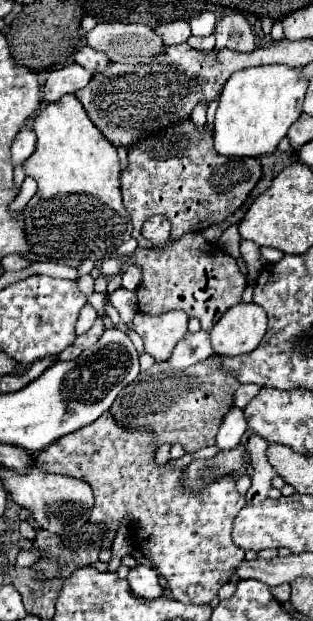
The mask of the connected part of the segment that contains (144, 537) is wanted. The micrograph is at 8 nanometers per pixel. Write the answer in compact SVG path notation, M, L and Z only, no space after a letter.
M104 412L102 418L94 420L94 424L88 424L78 432L70 432L70 436L62 436L62 440L56 440L44 448L36 456L36 466L44 472L86 480L94 488L96 504L90 520L106 524L108 540L104 542L104 548L112 546L116 528L122 522L126 522L130 530L140 524L140 532L134 534L134 544L166 578L172 598L182 604L206 604L218 594L220 586L232 578L234 568L244 560L244 550L236 548L232 542L232 522L246 502L244 496L236 492L236 482L232 476L220 478L200 494L182 492L182 470L168 472L166 464L154 466L154 446L156 444L150 432L124 430L114 422L110 412Z

